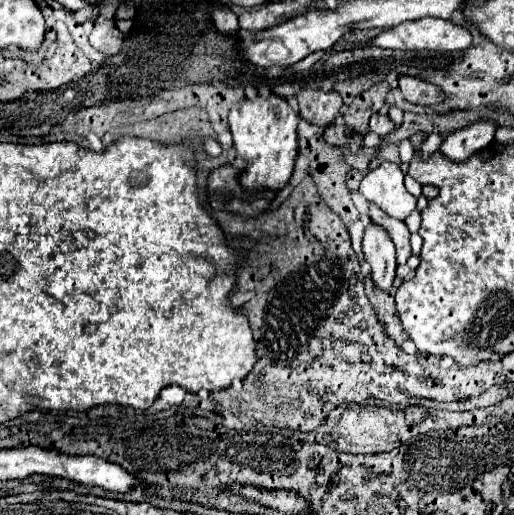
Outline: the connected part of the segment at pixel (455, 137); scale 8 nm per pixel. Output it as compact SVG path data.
M477 120L467 128L461 128L459 132L451 132L443 140L439 150L451 160L457 160L457 162L467 160L471 154L483 150L493 142L495 130L497 130L497 124L493 120Z

